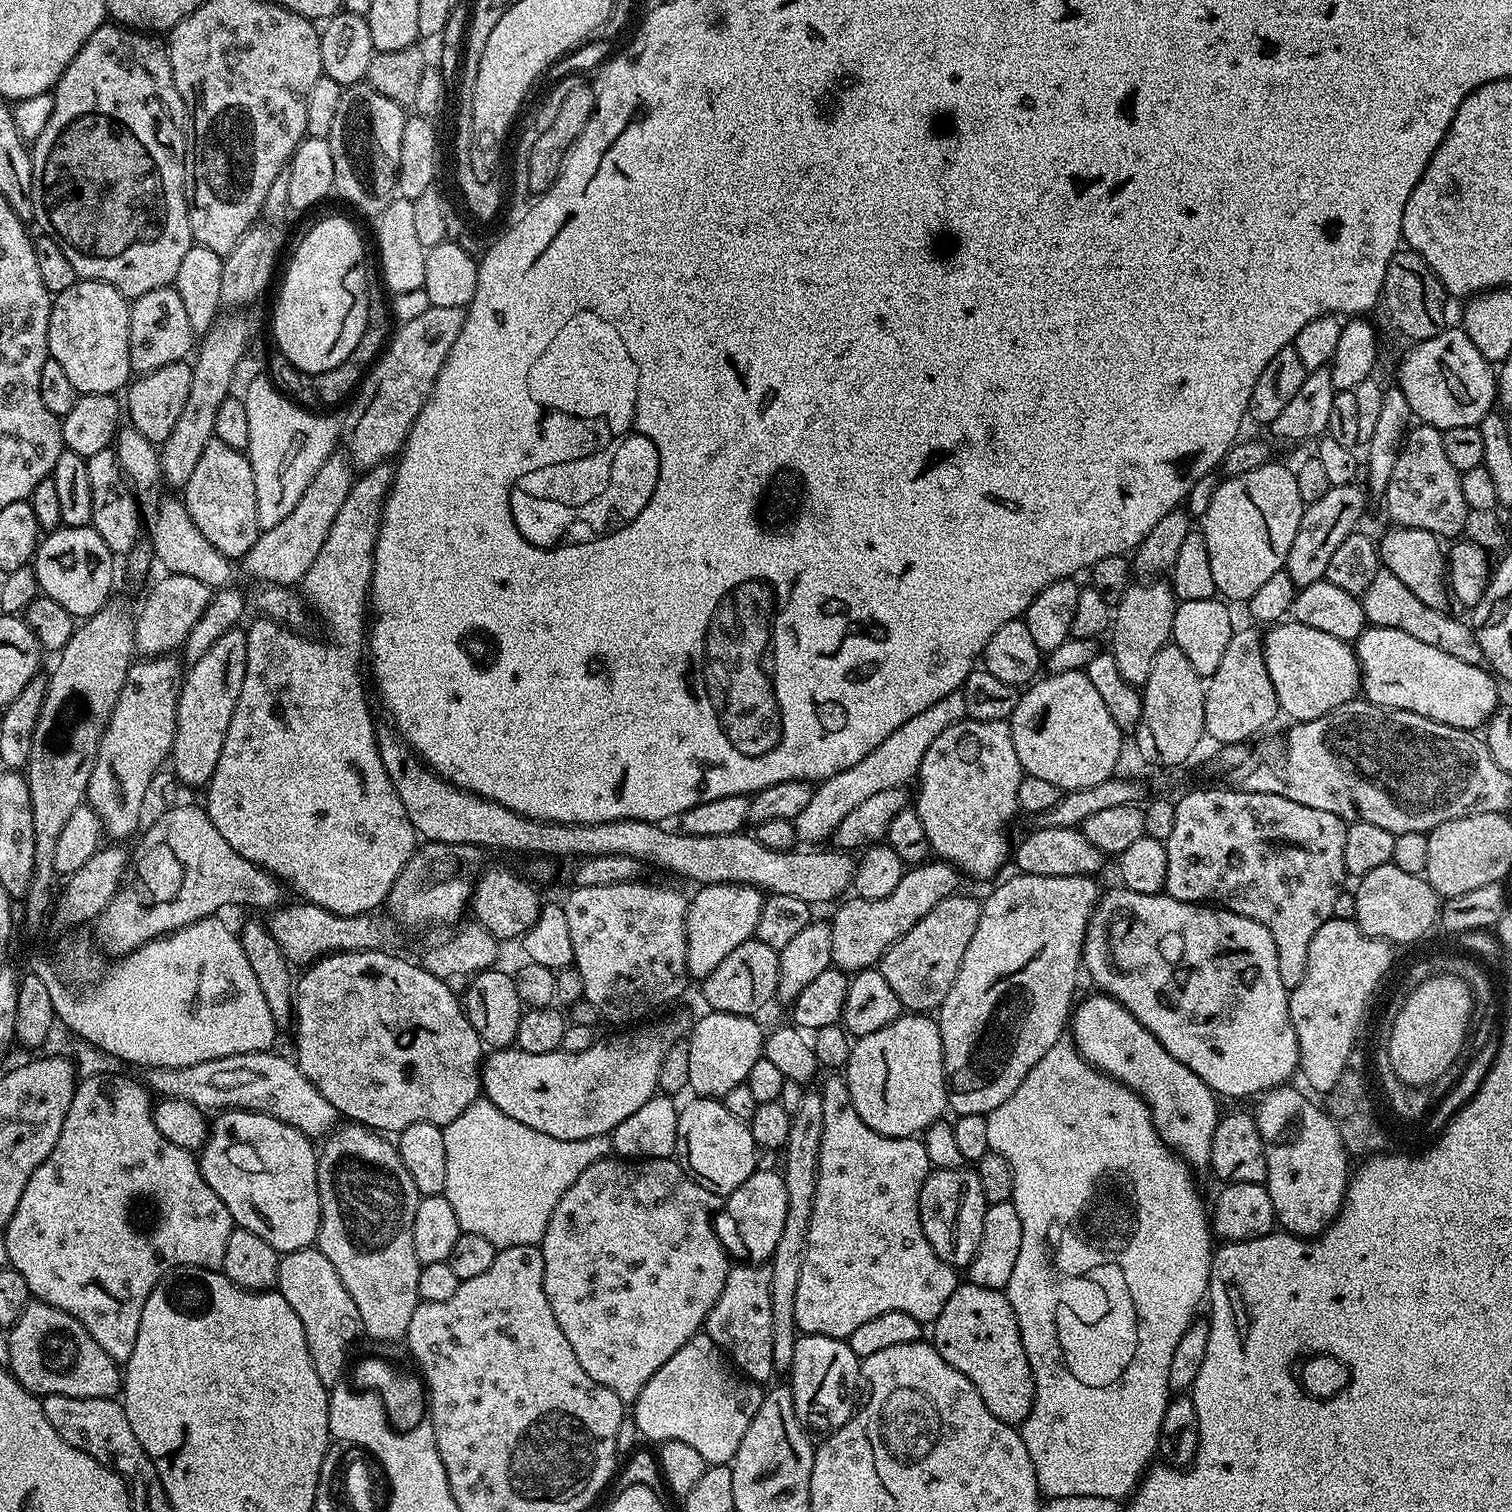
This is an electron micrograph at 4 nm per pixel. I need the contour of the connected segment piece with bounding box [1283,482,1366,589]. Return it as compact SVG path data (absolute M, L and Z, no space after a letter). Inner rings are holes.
M1359 483L1346 486L1331 486L1329 491L1318 501L1305 507L1298 534L1294 534L1294 546L1290 546L1290 554L1286 558L1283 571L1296 583L1297 589L1310 586L1324 579L1326 566L1330 566L1330 558L1351 532L1357 531L1360 519L1364 516L1364 496L1366 492Z

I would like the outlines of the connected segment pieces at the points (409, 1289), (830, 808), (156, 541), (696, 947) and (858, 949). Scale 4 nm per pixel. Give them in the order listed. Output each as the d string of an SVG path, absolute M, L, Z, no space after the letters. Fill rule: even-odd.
M355 1122L345 1125L345 1128L337 1127L334 1135L323 1141L324 1149L321 1147L318 1152L318 1247L330 1258L330 1266L338 1270L342 1286L346 1286L350 1298L354 1298L363 1335L372 1340L403 1341L408 1334L410 1318L414 1318L414 1310L422 1302L418 1294L418 1274L422 1266L414 1254L414 1214L422 1197L414 1186L414 1178L410 1178L410 1170L406 1170L406 1162L402 1162L399 1147L393 1141L391 1144L387 1135Z
M963 691L946 694L946 698L938 698L934 706L926 706L922 714L914 714L910 722L902 722L882 746L874 746L862 762L850 766L850 770L842 770L834 774L828 780L821 780L815 785L810 802L806 805L802 814L795 818L796 835L801 841L809 840L809 845L816 846L819 840L831 841L833 834L838 830L838 824L850 810L855 810L861 802L866 802L866 798L873 794L879 794L882 790L894 790L905 787L909 782L917 779L922 758L926 758L926 750L950 726L954 726L964 716L966 702Z
M124 426L117 431L114 451L125 476L128 477L133 492L136 493L136 499L139 501L142 513L142 524L146 529L146 540L152 545L152 555L158 561L159 567L161 564L164 567L163 571L168 574L186 574L186 578L198 578L198 582L206 582L213 590L229 587L235 581L232 580L236 576L236 568L232 565L235 563L218 550L214 550L214 546L210 546L210 542L206 542L202 530L198 530L198 526L194 526L183 499L171 500L170 497L164 496L160 500L162 477L160 475L160 453L157 445L151 444L142 434L138 434L136 428Z
M705 884L695 889L696 897L691 897L688 905L688 921L686 922L686 934L688 935L688 974L692 978L708 976L742 942L753 939L758 926L760 911L764 905L766 896L759 888L749 884Z
M932 858L923 864L909 867L898 886L894 886L894 890L886 894L886 898L845 899L839 905L841 908L830 917L833 965L849 974L879 965L889 946L898 942L898 938L906 935L918 921L926 918L926 914L930 914L930 910L934 910L938 902L953 895L959 889L956 887L960 880L962 881L961 873L951 864Z

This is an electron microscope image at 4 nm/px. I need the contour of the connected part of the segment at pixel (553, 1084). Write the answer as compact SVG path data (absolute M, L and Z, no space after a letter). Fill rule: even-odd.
M668 1020L665 1024L656 1024L641 1032L632 1031L636 1030L625 1031L628 1032L625 1036L601 1039L592 1044L590 1050L582 1050L582 1054L570 1054L563 1050L550 1054L526 1054L515 1046L493 1051L482 1064L483 1095L498 1106L502 1114L510 1114L510 1118L518 1118L518 1122L534 1130L542 1130L542 1134L550 1134L550 1138L581 1140L609 1135L623 1120L630 1118L634 1110L657 1095L662 1058L666 1058L666 1050L670 1050L670 1046L685 1035L686 1024L684 1028L682 1021Z

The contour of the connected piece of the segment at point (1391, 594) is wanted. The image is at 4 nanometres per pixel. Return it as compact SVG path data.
M1382 566L1378 574L1374 574L1374 580L1370 582L1370 586L1366 586L1362 603L1365 621L1373 628L1402 630L1402 634L1410 634L1410 638L1418 638L1418 642L1426 642L1426 646L1435 646L1437 650L1450 654L1450 658L1470 662L1470 666L1485 663L1471 623L1467 619L1459 620L1456 616L1450 616L1449 611L1426 606L1395 574L1390 574L1388 568Z

